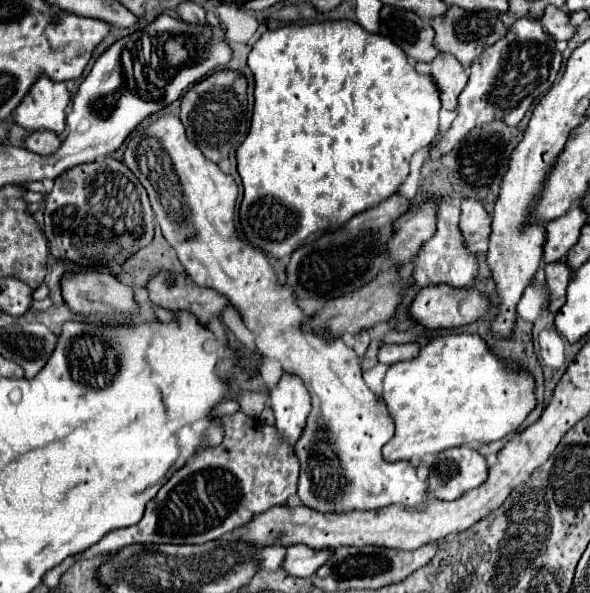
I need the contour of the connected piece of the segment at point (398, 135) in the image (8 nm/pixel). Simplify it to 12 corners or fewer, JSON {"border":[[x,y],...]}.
{"border":[[353,20],[267,30],[235,152],[275,258],[395,194],[441,102]]}

